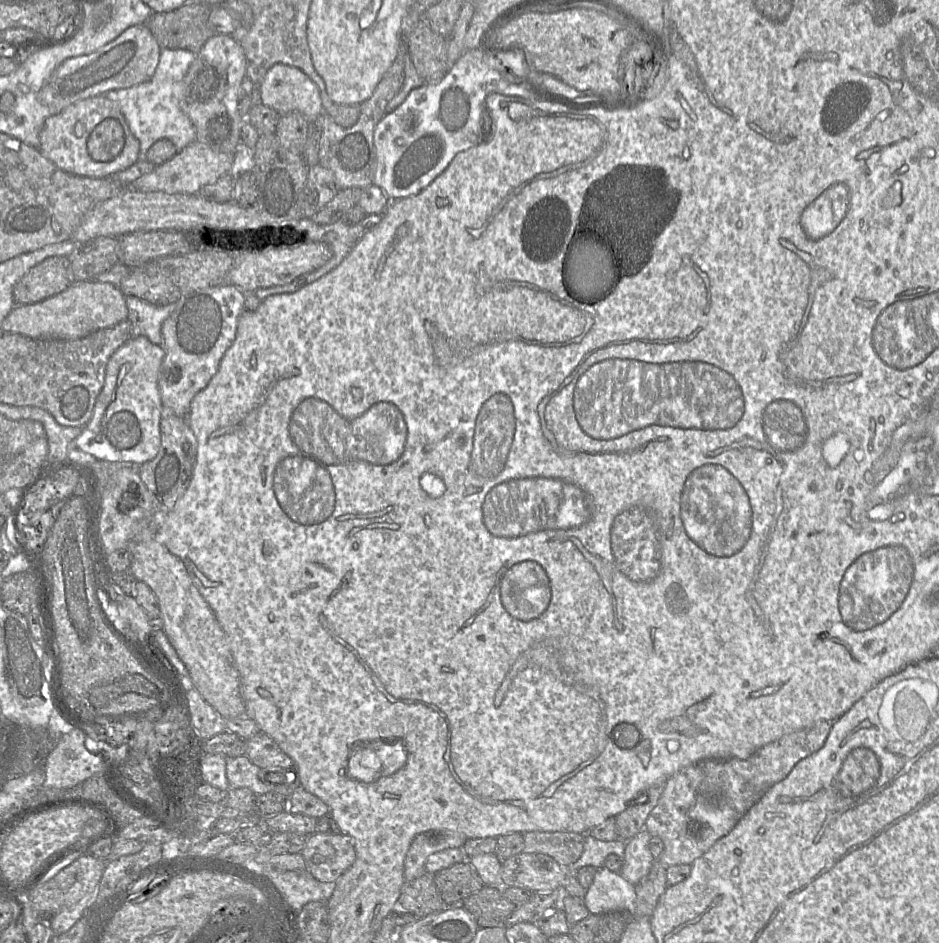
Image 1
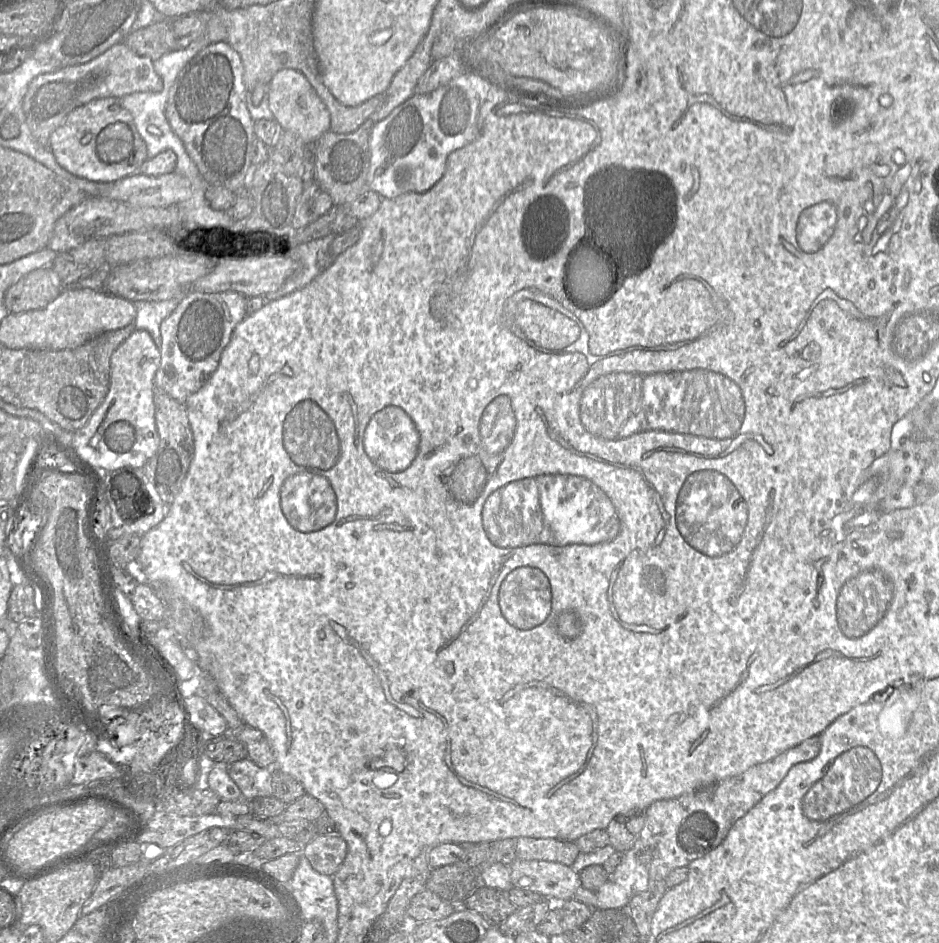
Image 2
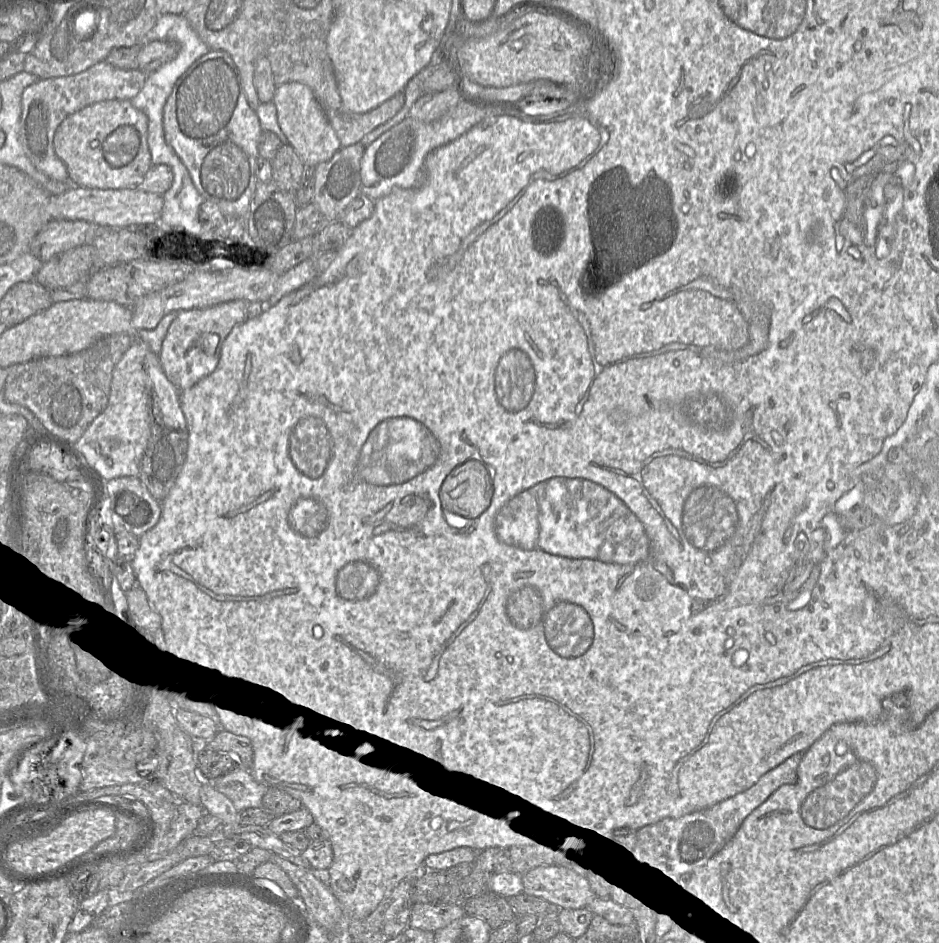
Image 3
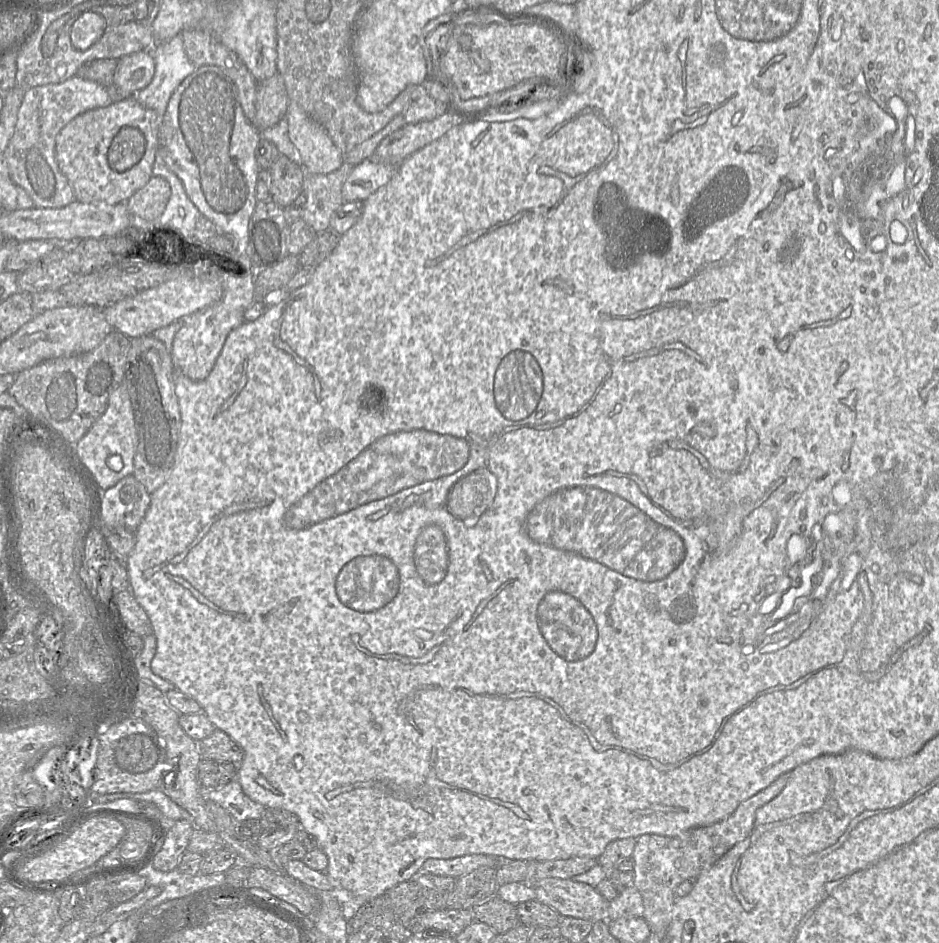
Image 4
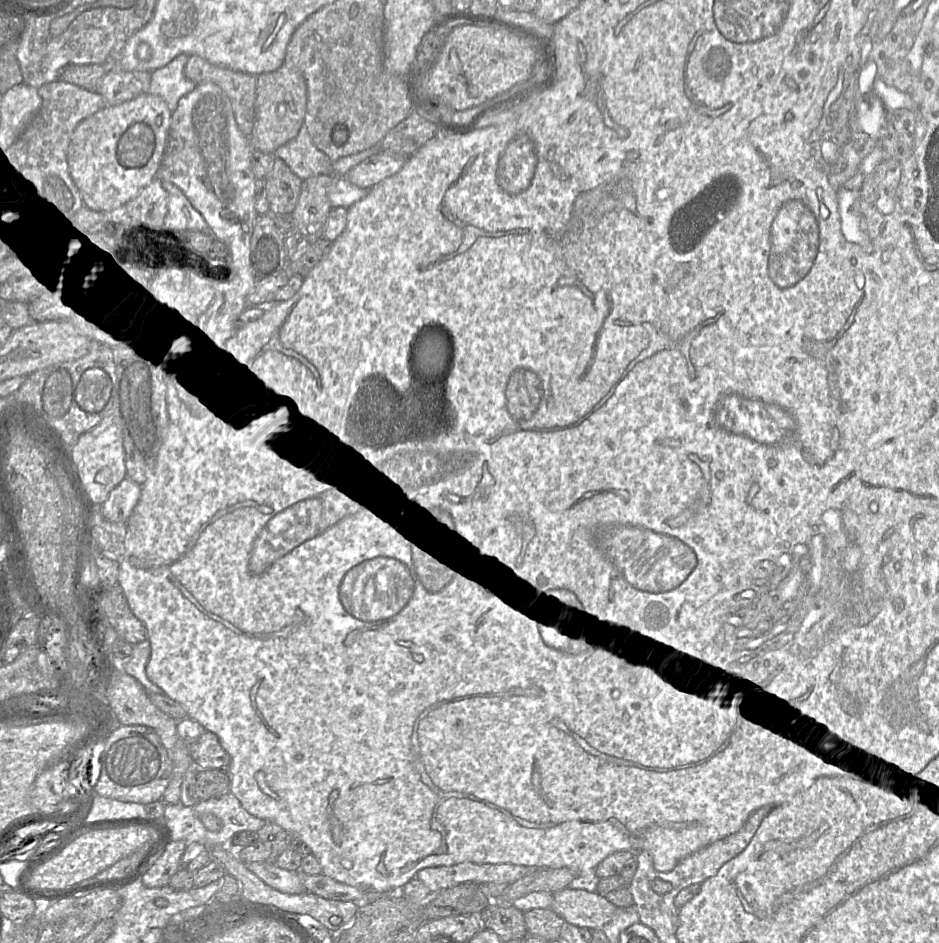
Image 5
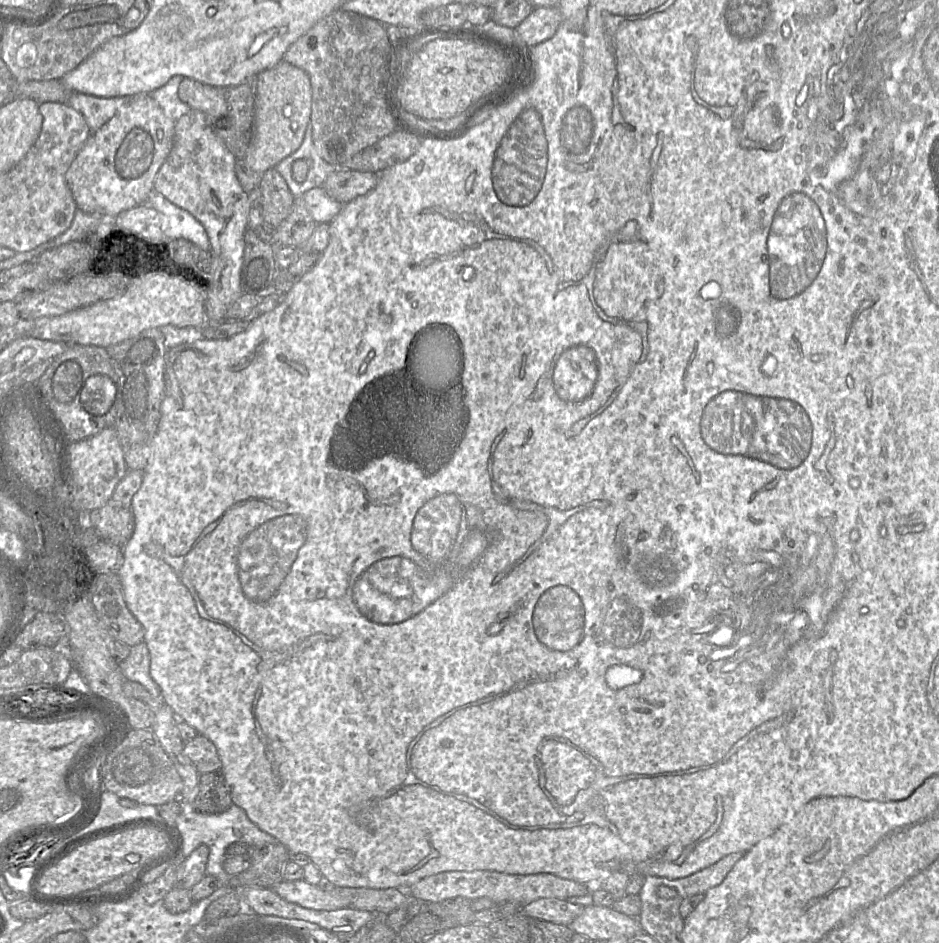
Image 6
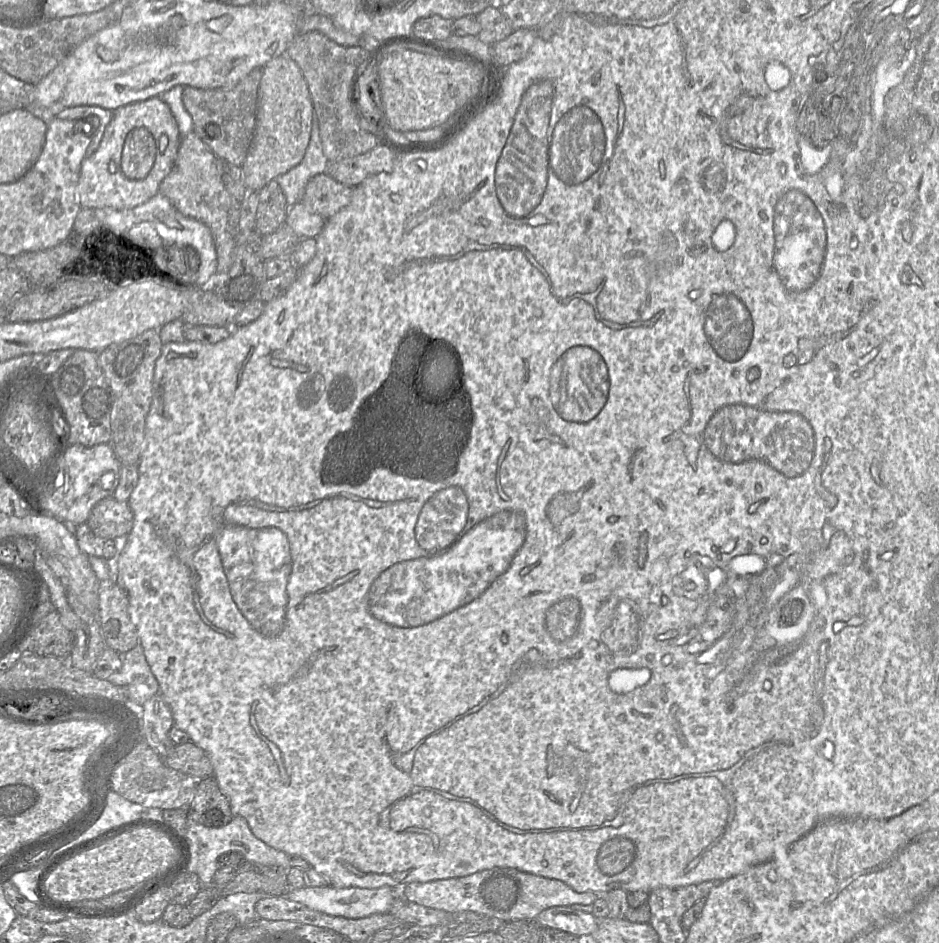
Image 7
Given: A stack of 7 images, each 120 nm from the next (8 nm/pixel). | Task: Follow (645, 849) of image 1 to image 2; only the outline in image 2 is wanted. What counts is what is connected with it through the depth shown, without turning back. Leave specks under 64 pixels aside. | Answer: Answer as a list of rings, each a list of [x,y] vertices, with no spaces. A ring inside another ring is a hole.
[[[636,845],[623,853],[622,862],[611,875],[611,880],[623,887],[631,896],[648,889],[649,871],[647,866],[639,860]]]

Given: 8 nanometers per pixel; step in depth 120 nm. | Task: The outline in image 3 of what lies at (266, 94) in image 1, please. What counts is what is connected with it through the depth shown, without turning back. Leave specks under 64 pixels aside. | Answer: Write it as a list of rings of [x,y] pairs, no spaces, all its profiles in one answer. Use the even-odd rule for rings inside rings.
[[[299,82],[282,84],[275,89],[273,103],[282,133],[306,167],[315,168],[328,161],[341,148],[333,127],[308,86]]]

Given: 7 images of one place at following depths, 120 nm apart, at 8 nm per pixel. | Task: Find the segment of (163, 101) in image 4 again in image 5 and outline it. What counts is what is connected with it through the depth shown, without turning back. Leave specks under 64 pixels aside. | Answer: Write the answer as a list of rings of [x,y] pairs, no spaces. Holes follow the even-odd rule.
[[[180,54],[162,68],[151,73],[151,83],[147,94],[161,97],[171,112],[178,105],[179,100],[190,93],[196,84],[184,74],[188,55]]]

